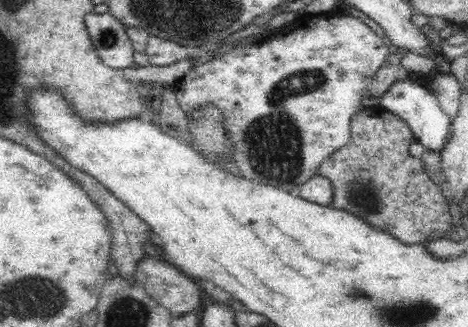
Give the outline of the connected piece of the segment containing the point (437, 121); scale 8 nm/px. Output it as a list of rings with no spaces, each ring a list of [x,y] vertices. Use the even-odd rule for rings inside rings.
[[[396,81],[384,96],[380,97],[380,106],[399,118],[403,118],[407,126],[413,131],[415,140],[422,144],[426,150],[441,151],[446,145],[445,138],[451,133],[452,120],[439,105],[435,95],[425,87],[414,85],[413,81]]]

